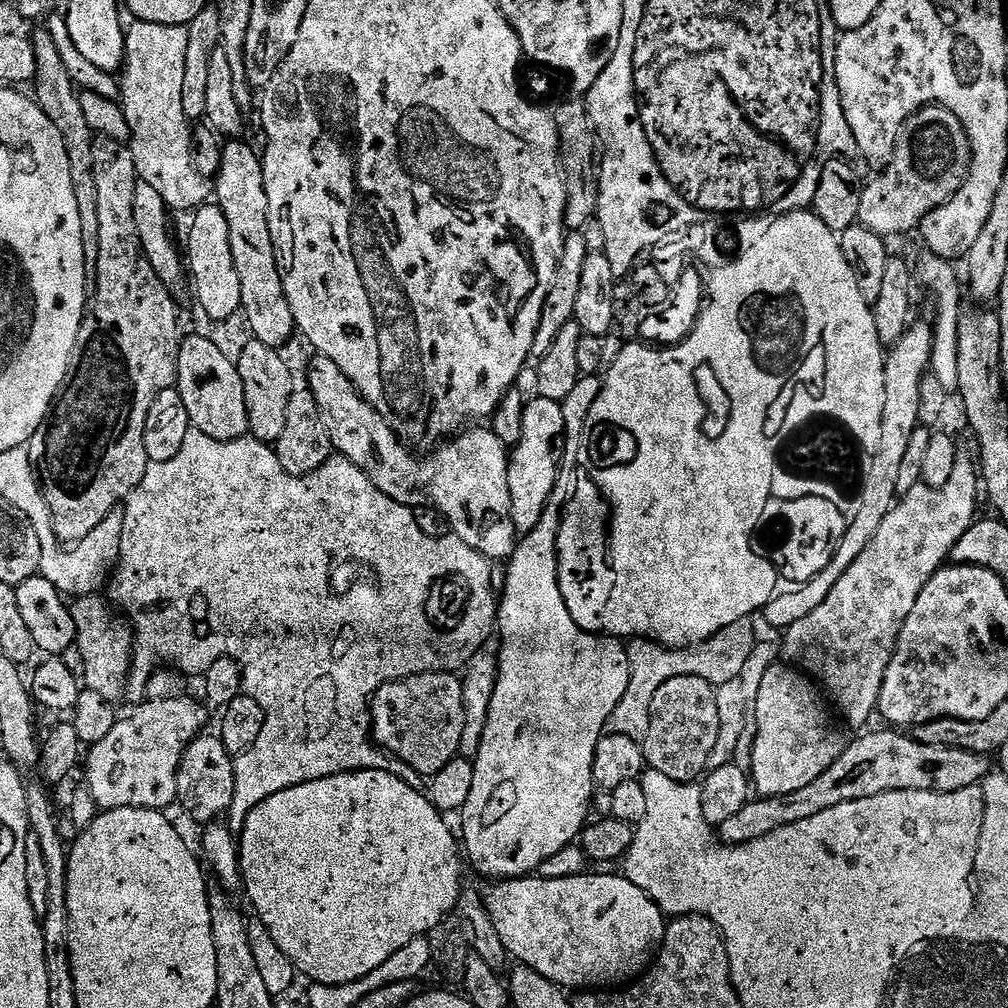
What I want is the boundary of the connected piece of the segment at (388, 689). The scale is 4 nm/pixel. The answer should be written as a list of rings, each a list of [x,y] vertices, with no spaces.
[[[437,670],[423,672],[421,676],[407,676],[405,680],[391,680],[372,695],[370,709],[372,738],[389,756],[396,756],[410,766],[419,776],[431,778],[452,759],[460,756],[462,730],[466,726],[464,682],[455,671]]]

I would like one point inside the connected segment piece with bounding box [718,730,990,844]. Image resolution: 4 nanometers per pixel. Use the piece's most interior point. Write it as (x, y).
(879, 762)

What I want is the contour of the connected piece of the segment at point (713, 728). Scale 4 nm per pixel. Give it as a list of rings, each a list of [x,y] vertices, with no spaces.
[[[679,676],[658,686],[654,706],[650,706],[650,730],[642,742],[647,767],[688,786],[691,780],[699,781],[709,771],[708,763],[710,754],[714,754],[714,746],[718,746],[718,702],[714,685],[703,676]]]

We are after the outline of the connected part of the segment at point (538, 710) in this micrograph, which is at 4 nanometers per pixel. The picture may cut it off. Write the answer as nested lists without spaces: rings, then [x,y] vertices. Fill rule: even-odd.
[[[581,375],[580,381],[574,386],[574,390],[570,390],[570,394],[566,394],[566,398],[562,401],[564,434],[562,437],[562,459],[558,464],[556,485],[550,494],[548,505],[538,522],[538,526],[534,526],[534,530],[527,532],[523,539],[517,543],[516,549],[512,551],[511,557],[506,564],[508,573],[504,576],[504,592],[502,588],[498,596],[498,639],[500,642],[498,682],[494,688],[494,698],[488,707],[488,717],[486,718],[486,730],[482,736],[482,746],[478,750],[476,757],[474,757],[474,784],[469,798],[466,799],[464,808],[460,809],[458,813],[460,828],[464,831],[462,848],[466,853],[467,859],[470,861],[470,864],[470,859],[472,859],[473,866],[482,875],[493,876],[491,879],[496,882],[514,880],[517,876],[531,876],[540,869],[542,862],[546,862],[546,858],[558,854],[558,850],[562,850],[568,844],[577,843],[580,833],[584,831],[590,820],[588,807],[592,804],[592,788],[594,789],[592,771],[594,770],[594,758],[598,750],[598,742],[601,736],[605,735],[604,727],[610,718],[610,714],[614,714],[614,706],[618,706],[618,702],[622,702],[622,694],[626,694],[626,686],[630,686],[632,663],[628,660],[627,647],[619,639],[609,638],[604,634],[582,631],[574,622],[574,618],[570,618],[570,610],[566,610],[566,602],[562,602],[562,590],[558,586],[556,547],[558,546],[560,520],[564,517],[564,508],[568,505],[568,500],[572,497],[572,488],[576,484],[576,474],[578,471],[576,463],[579,460],[581,463],[582,460],[582,449],[586,444],[590,410],[594,407],[594,401],[598,399],[601,383],[602,380],[599,375]]]

